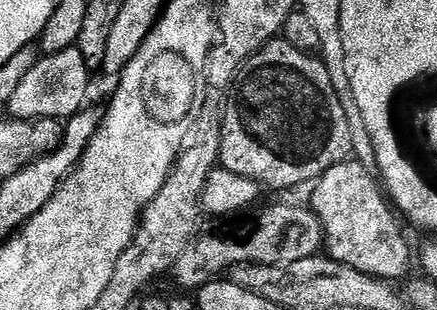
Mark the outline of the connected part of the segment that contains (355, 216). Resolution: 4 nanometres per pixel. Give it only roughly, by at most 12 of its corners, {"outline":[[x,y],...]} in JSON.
{"outline":[[347,159],[312,208],[325,256],[396,281],[410,249],[379,178]]}

